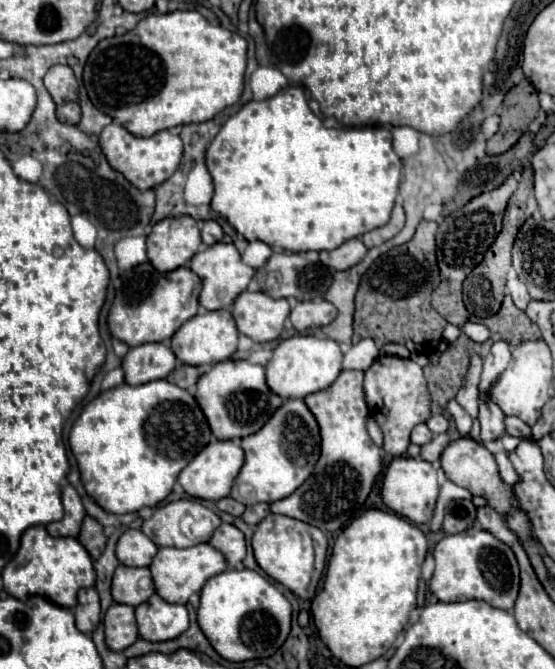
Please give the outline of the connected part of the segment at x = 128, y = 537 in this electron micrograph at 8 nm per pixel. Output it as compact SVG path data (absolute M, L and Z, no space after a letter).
M126 530L116 544L116 558L124 566L150 566L158 546L142 530Z

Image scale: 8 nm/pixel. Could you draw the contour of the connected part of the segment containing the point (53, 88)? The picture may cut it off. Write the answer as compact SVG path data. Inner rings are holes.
M52 66L44 76L44 86L58 106L70 100L78 100L78 82L70 66Z

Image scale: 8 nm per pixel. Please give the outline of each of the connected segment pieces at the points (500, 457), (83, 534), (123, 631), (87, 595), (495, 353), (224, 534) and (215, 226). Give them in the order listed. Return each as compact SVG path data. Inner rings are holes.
M494 452L494 460L498 464L498 474L500 474L502 482L506 482L508 486L512 486L512 484L516 484L520 480L516 476L516 472L514 472L514 466L510 464L510 460L508 460L508 456L504 452Z
M86 516L86 518L84 518L84 524L82 524L82 528L80 528L78 542L88 550L90 558L96 560L96 558L102 554L104 544L106 544L106 536L102 534L102 526L100 526L96 520L92 520L90 516Z
M112 604L104 614L104 634L108 648L114 652L132 646L138 638L134 608L124 604Z
M82 588L78 592L78 604L74 608L74 616L76 616L76 628L80 628L80 632L90 634L98 620L100 620L100 600L94 588Z
M506 340L494 342L488 356L484 358L484 372L482 372L482 380L480 380L480 386L478 386L480 392L488 394L490 384L508 366L508 362L510 362L510 344Z
M220 524L220 528L216 528L216 532L212 534L208 544L212 544L212 548L216 548L224 554L228 568L234 568L246 556L244 534L232 524Z
M206 220L202 224L202 242L206 246L212 246L212 244L216 244L220 240L222 240L222 228L220 228L220 224L214 222L214 220Z

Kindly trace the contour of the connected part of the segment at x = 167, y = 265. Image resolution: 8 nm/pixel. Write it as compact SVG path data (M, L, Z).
M190 216L164 218L152 226L146 240L148 260L158 272L172 272L190 262L200 246L200 230Z

